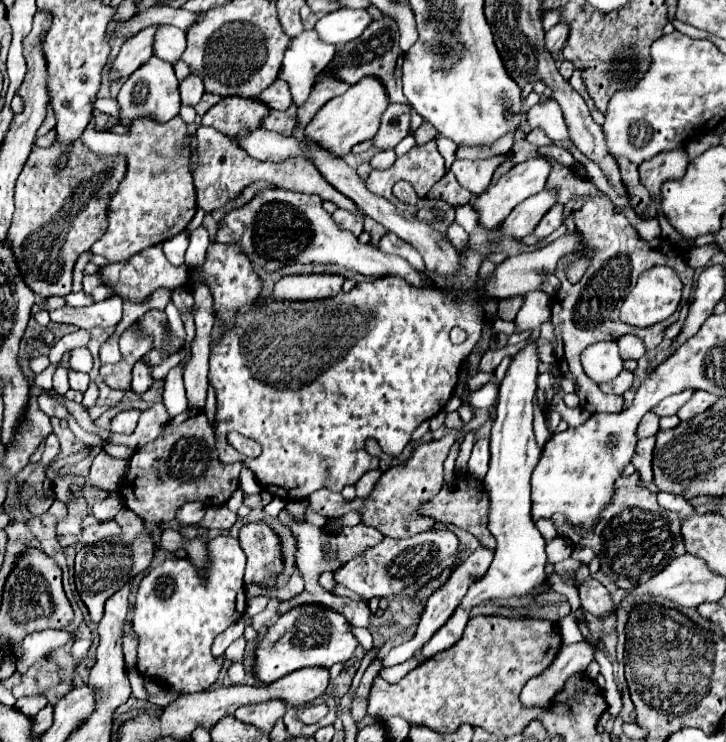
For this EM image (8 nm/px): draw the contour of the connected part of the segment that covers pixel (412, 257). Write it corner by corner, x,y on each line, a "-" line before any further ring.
386,232
380,242
376,244
378,250
382,250
384,254
396,254
402,256
408,264
412,264
412,268
416,270
424,270
424,260
420,256
420,252
416,252
416,248
412,248
408,242
400,240
398,236
392,236
392,232

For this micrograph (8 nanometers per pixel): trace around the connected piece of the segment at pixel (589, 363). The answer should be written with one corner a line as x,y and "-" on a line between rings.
596,342
580,354
584,372
596,382
612,382
622,372
622,358
616,342

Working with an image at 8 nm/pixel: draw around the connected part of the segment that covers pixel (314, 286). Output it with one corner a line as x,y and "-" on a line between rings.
290,274
276,282
272,300
318,300
330,298
342,290
340,274

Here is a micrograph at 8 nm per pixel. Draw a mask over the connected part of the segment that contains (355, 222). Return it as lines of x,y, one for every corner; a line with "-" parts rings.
338,208
338,210
332,214
332,218
334,218
336,224
340,224
340,226
346,228
346,230
350,230
354,236
360,236
362,230
364,230
364,216
358,216
358,214
352,214
352,212
348,212
348,210

